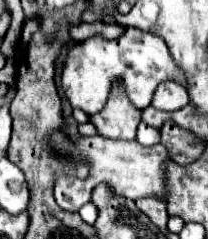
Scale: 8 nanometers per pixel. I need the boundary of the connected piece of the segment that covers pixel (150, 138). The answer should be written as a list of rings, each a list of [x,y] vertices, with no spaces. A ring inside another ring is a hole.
[[[141,122],[139,130],[137,130],[137,142],[141,142],[143,146],[159,144],[161,142],[161,130],[153,128],[153,126],[147,126],[145,122]]]

